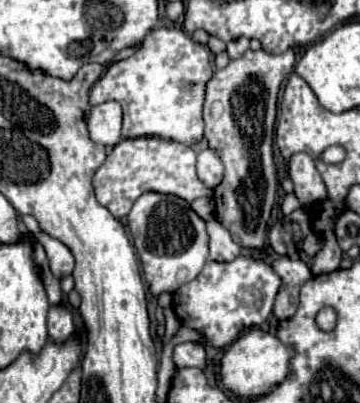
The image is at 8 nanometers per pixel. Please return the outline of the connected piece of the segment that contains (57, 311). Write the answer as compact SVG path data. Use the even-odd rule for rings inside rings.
M61 305L51 307L49 309L49 319L47 319L47 329L49 329L49 339L53 343L67 343L75 333L71 313Z

